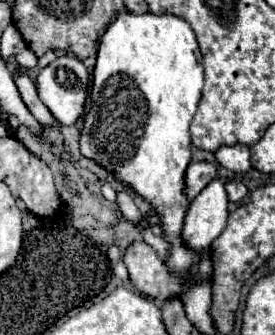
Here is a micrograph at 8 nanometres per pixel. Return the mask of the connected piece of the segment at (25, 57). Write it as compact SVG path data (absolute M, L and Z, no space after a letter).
M25 49L17 55L17 61L23 69L31 69L31 67L37 67L37 55L31 51L31 49Z

